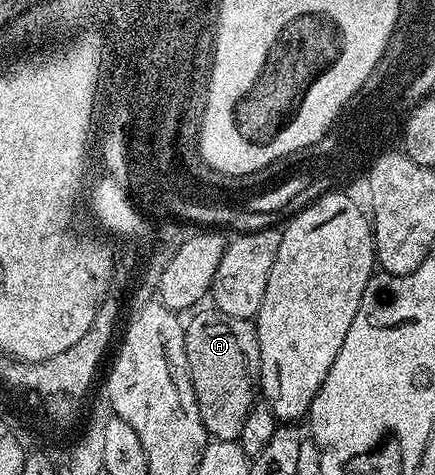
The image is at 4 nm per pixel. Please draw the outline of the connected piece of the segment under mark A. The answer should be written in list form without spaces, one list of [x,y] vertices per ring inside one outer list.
[[[208,307],[186,322],[185,355],[197,411],[208,434],[217,441],[238,441],[249,411],[257,404],[259,383],[259,344],[254,320],[237,319]]]

